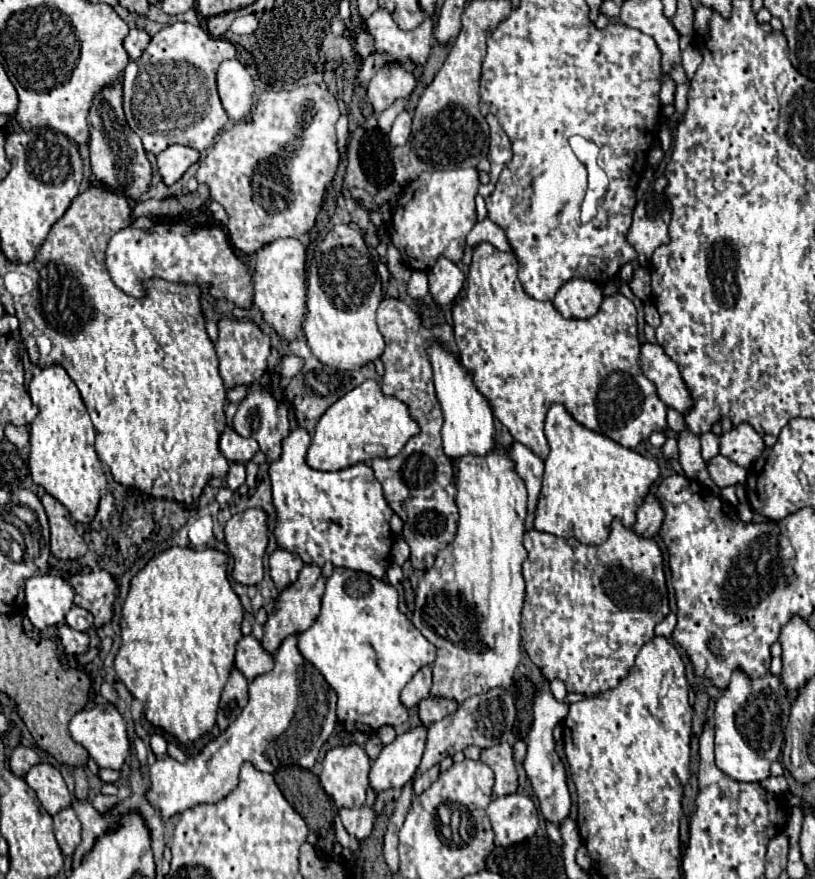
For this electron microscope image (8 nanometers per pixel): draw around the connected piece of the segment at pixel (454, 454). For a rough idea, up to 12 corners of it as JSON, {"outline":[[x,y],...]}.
{"outline":[[429,347],[445,455],[495,449],[493,413],[471,373]]}

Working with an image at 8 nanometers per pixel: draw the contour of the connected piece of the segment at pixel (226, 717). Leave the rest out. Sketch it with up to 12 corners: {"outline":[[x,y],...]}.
{"outline":[[233,669],[217,711],[221,731],[247,703],[247,679]]}

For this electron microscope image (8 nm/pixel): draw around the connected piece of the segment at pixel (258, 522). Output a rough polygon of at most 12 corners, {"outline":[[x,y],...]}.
{"outline":[[247,509],[225,525],[233,579],[263,579],[267,515]]}

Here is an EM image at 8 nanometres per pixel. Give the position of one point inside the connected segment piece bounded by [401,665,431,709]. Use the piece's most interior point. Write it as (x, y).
(418, 687)

